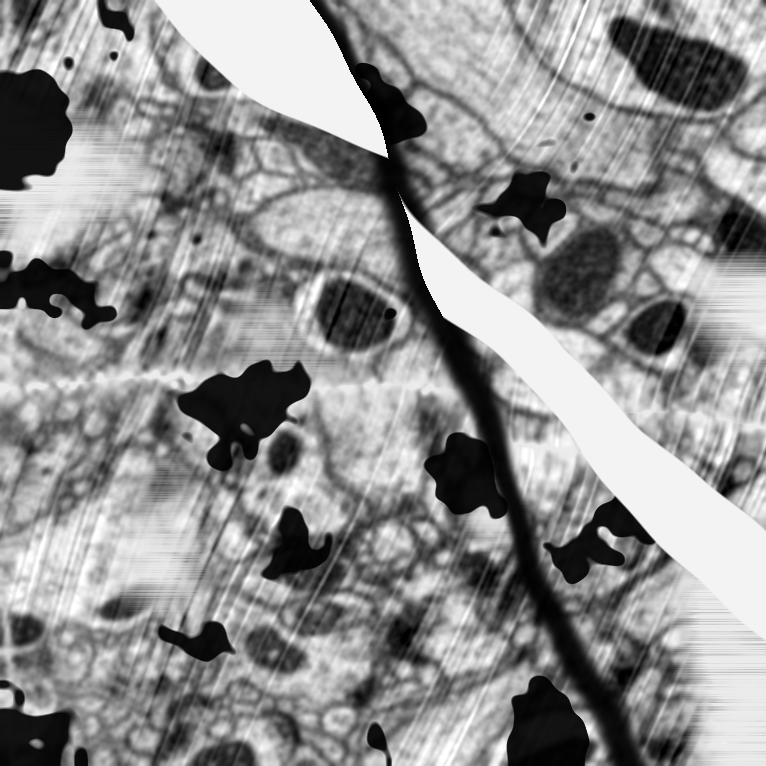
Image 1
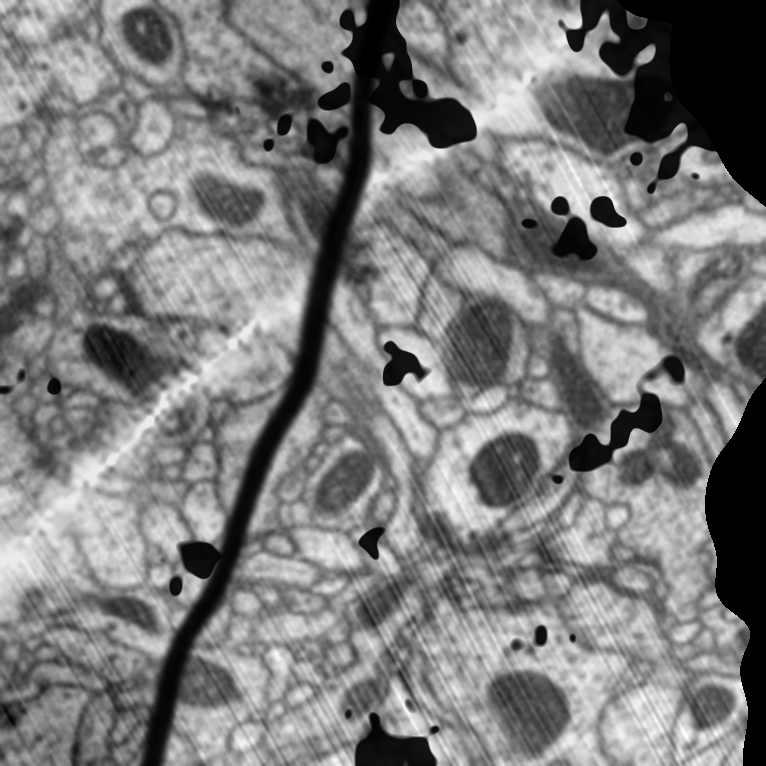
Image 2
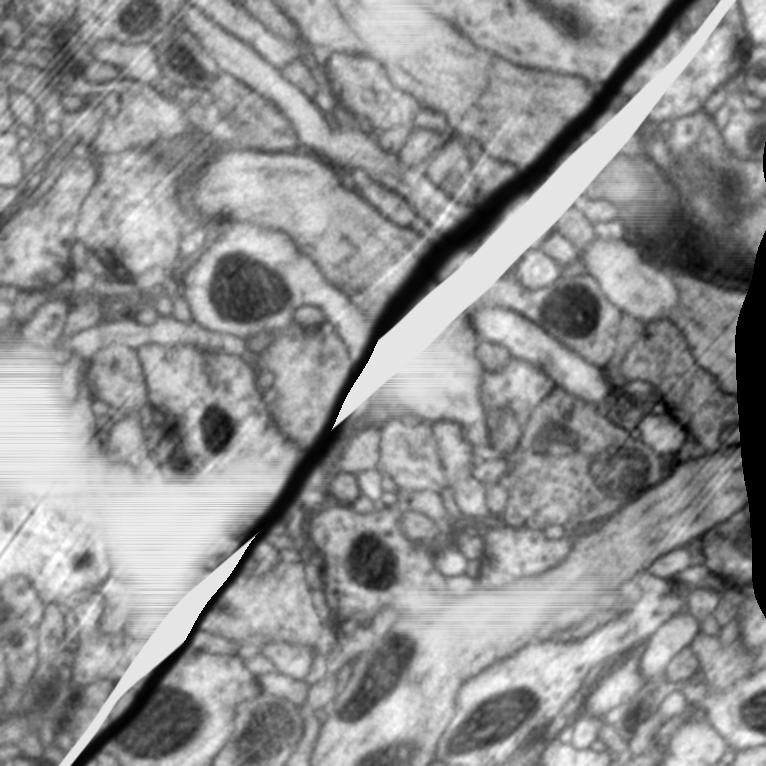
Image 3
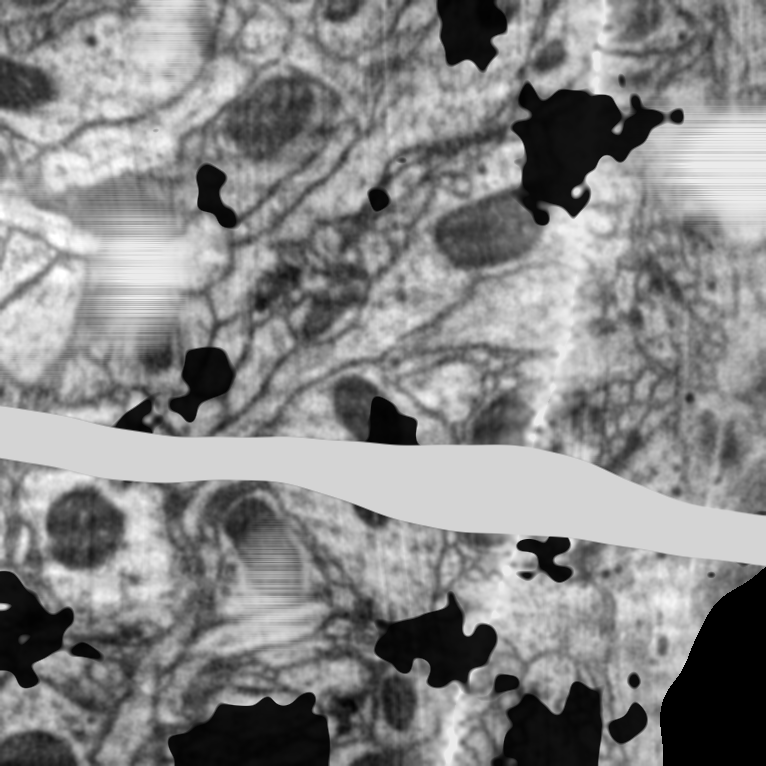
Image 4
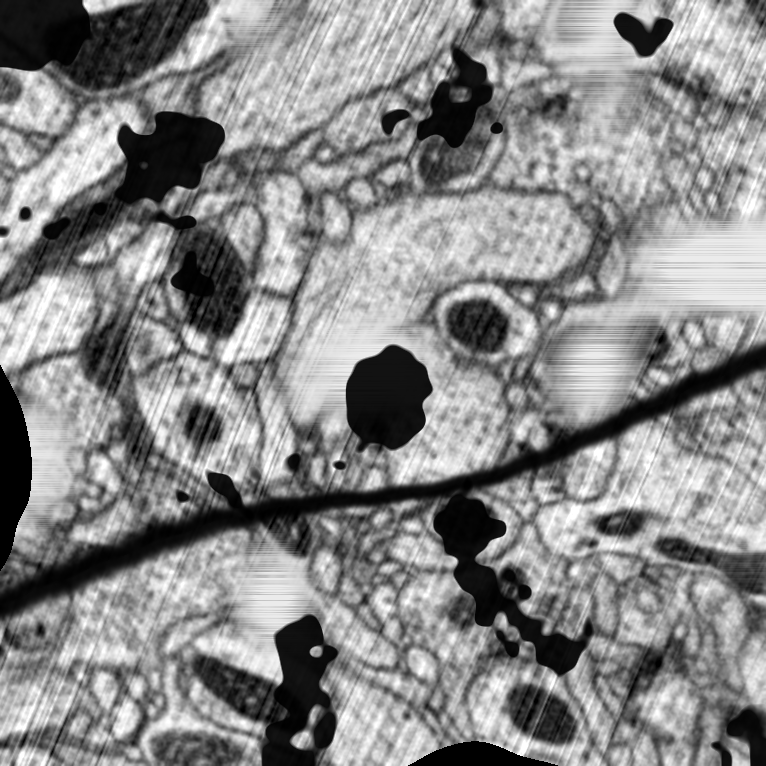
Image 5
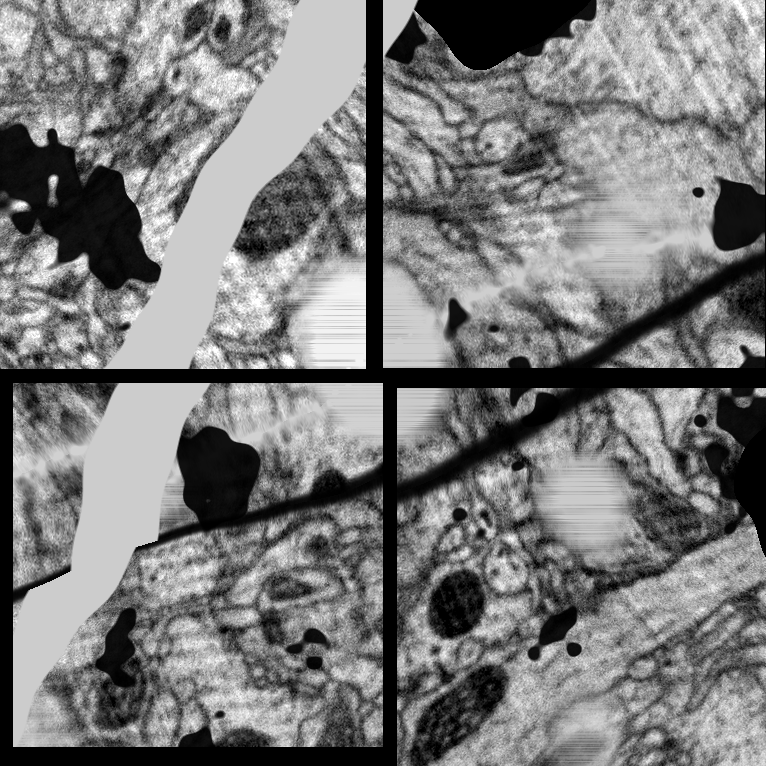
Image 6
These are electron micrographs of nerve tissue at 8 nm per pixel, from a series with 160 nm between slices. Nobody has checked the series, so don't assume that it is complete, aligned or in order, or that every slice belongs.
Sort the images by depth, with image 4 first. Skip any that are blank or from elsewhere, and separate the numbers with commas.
4, 2, 5, 1, 3, 6

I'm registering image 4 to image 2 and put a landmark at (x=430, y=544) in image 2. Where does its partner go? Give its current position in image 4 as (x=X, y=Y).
(x=160, y=616)

